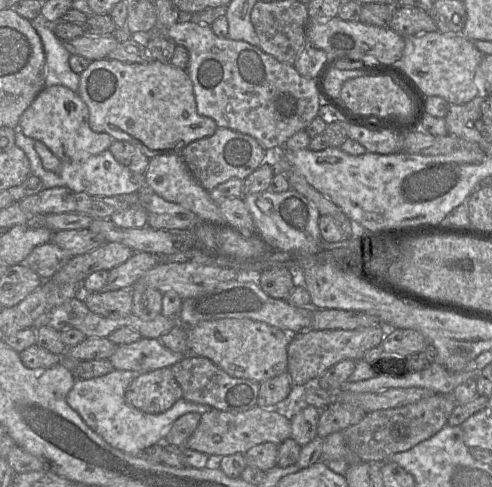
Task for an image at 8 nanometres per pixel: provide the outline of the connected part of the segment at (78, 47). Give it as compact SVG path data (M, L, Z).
M83 35L72 40L64 40L62 44L71 55L76 54L89 61L95 61L108 58L119 42L113 35Z

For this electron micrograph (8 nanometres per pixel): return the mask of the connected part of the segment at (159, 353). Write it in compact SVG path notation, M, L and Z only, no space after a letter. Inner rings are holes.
M143 337L134 343L118 345L108 360L115 369L145 373L172 367L184 357L165 347L160 339Z

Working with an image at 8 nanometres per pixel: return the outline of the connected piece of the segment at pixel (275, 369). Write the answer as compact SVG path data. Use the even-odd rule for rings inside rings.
M225 318L202 321L187 329L191 354L211 360L232 377L254 380L259 383L287 371L287 347L291 335L277 327L249 318Z

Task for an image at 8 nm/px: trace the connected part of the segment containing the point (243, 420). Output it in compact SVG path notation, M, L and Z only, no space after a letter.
M255 406L243 412L225 412L218 409L205 412L200 422L184 444L184 448L199 451L210 456L213 461L218 457L245 454L250 448L265 442L281 444L291 436L291 422L274 408Z

